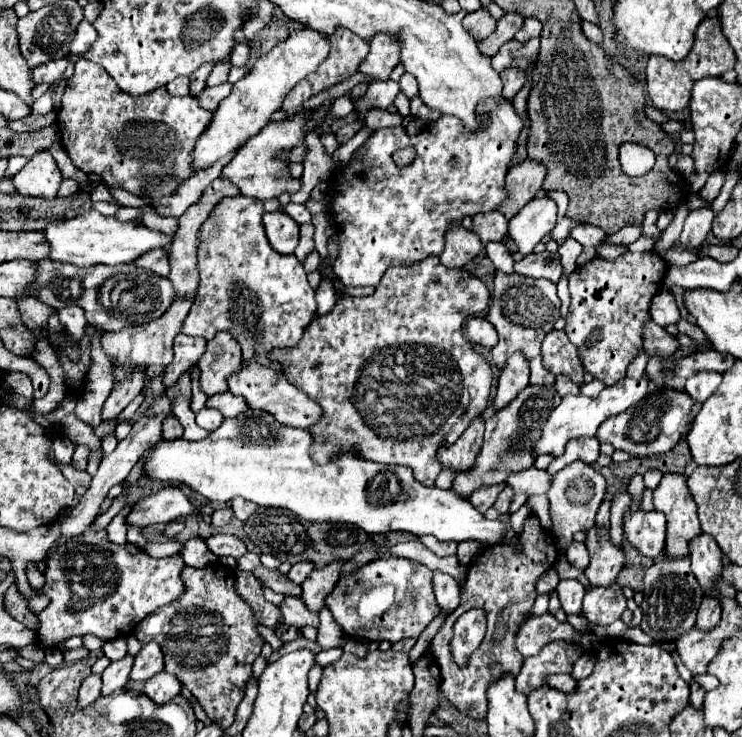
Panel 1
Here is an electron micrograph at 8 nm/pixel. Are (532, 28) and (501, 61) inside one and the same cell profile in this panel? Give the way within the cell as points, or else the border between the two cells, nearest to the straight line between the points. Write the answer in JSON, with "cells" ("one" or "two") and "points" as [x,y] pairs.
{"cells":"two","points":[[515,38],[517,41],[526,43],[527,41],[529,41],[529,39],[539,37]]}

